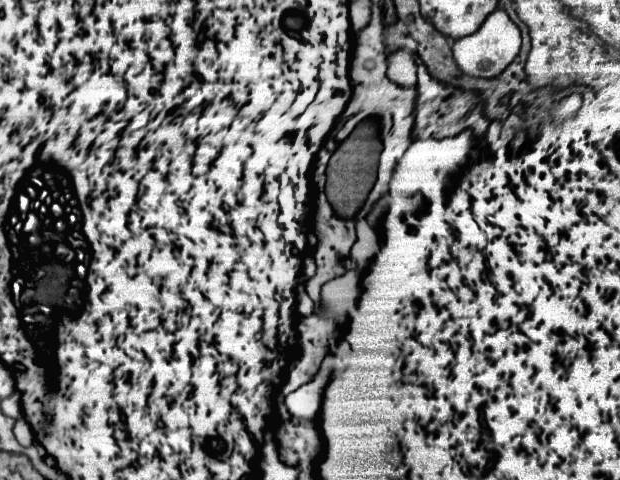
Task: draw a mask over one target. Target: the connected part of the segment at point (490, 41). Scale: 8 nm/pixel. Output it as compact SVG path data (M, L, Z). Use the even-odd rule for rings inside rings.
M497 8L493 14L487 16L483 26L475 34L471 34L467 38L459 38L453 42L453 58L459 66L459 70L467 76L495 78L513 62L513 58L519 54L519 48L521 48L519 28L509 20L505 10Z

